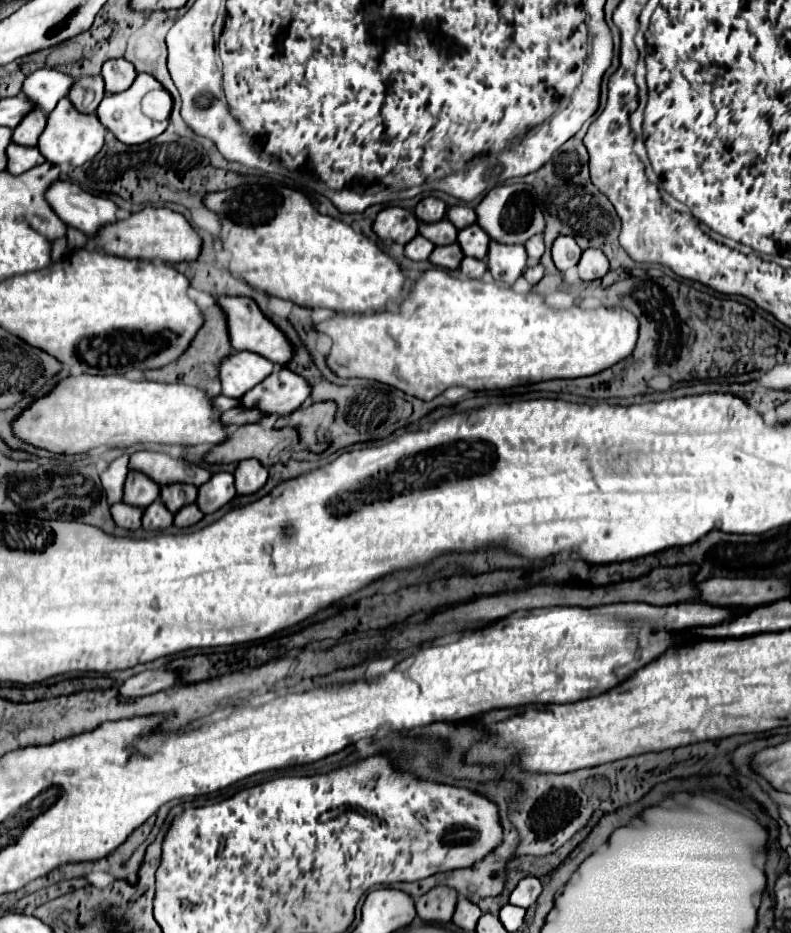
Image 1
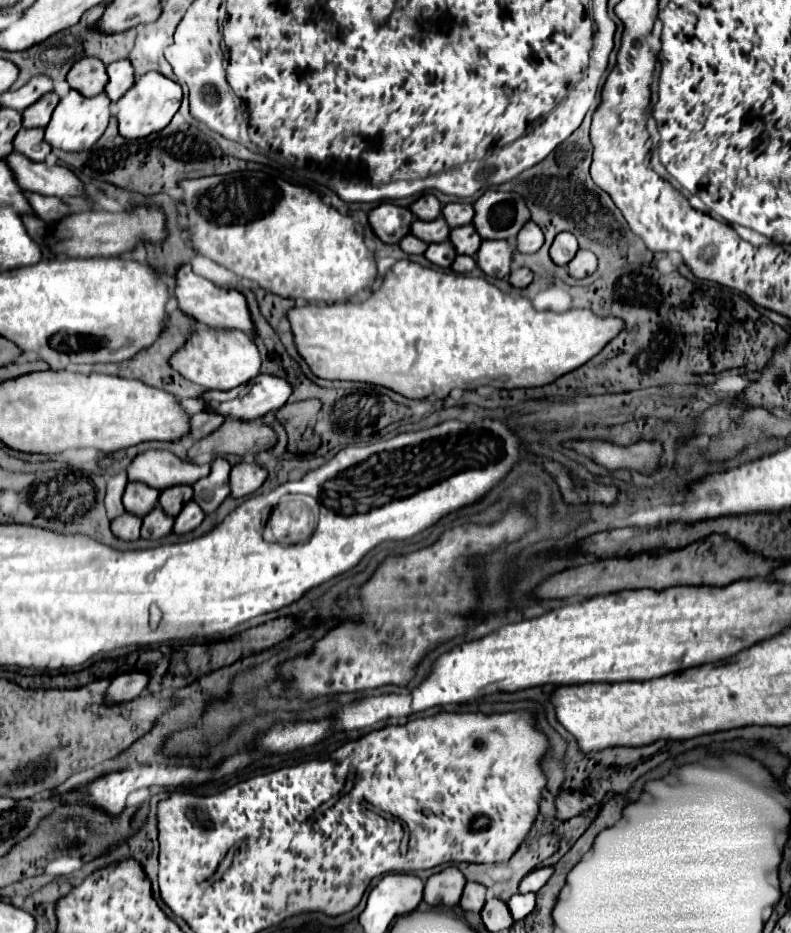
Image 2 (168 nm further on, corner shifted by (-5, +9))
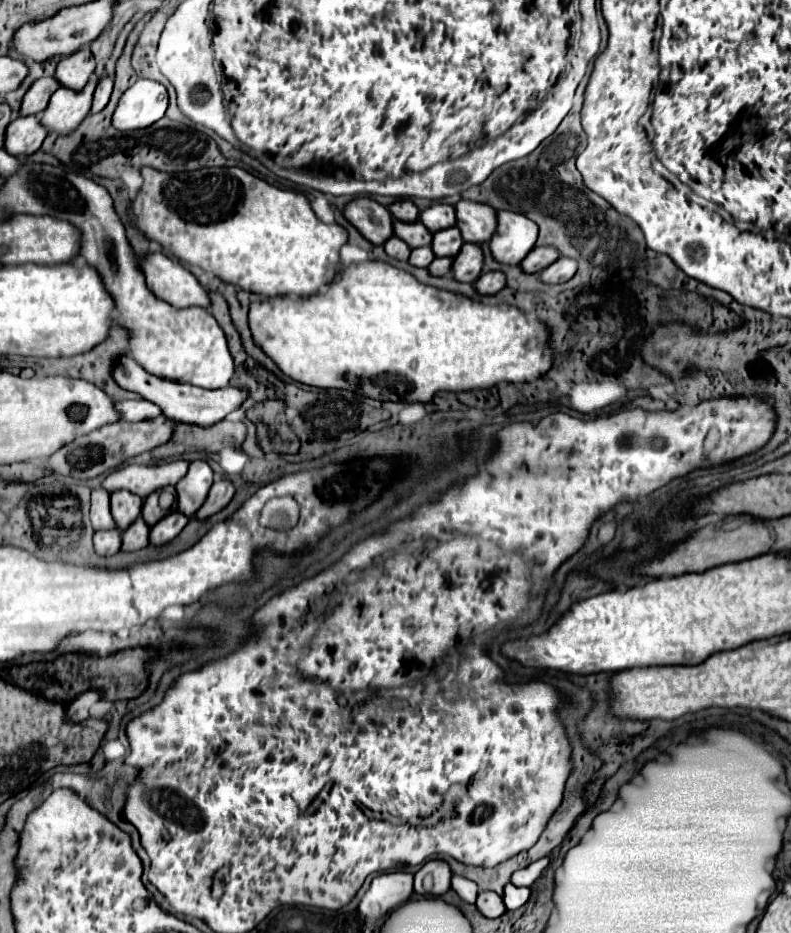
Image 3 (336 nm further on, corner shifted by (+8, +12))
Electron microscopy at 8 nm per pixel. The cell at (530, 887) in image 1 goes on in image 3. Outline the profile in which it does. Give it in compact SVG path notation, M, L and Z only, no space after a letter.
M543 857L543 859L539 859L539 861L531 863L529 867L515 871L513 877L511 877L511 883L517 885L517 887L521 887L521 885L529 887L529 885L531 885L531 883L533 883L541 873L543 873L543 869L545 869L547 865L549 865L549 857Z

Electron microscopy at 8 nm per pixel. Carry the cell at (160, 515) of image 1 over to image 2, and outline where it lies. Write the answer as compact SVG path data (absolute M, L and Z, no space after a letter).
M156 506L148 516L142 520L142 538L144 540L158 540L172 532L174 518L166 516L160 506Z

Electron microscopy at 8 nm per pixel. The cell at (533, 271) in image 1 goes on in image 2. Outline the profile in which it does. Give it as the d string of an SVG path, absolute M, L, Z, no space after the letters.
M518 268L518 270L512 270L508 282L514 286L514 288L526 288L530 282L532 282L534 274L528 270L528 268Z

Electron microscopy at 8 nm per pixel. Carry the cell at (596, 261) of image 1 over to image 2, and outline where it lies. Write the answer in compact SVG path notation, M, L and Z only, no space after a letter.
M578 250L578 254L574 256L574 260L568 262L568 274L572 278L584 278L596 272L598 266L598 258L596 254L588 252L588 250Z

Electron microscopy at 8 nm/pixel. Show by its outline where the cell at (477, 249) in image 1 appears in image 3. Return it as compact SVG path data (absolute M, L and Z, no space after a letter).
M449 227L449 229L441 229L433 235L431 249L435 251L437 257L455 257L459 253L461 245L463 245L463 237L461 237L459 229Z

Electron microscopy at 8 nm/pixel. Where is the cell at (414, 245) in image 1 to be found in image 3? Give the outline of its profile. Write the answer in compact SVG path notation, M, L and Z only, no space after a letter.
M395 235L389 237L383 247L385 247L385 253L387 253L389 257L395 257L395 259L399 259L399 261L407 261L407 259L409 259L411 247L409 247L403 239L397 239Z

